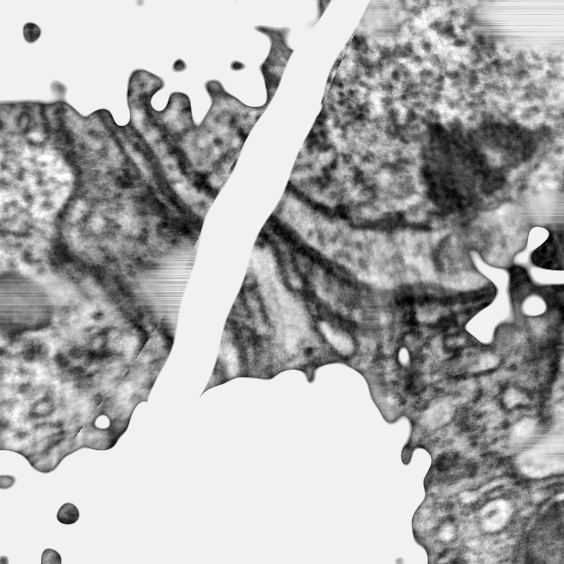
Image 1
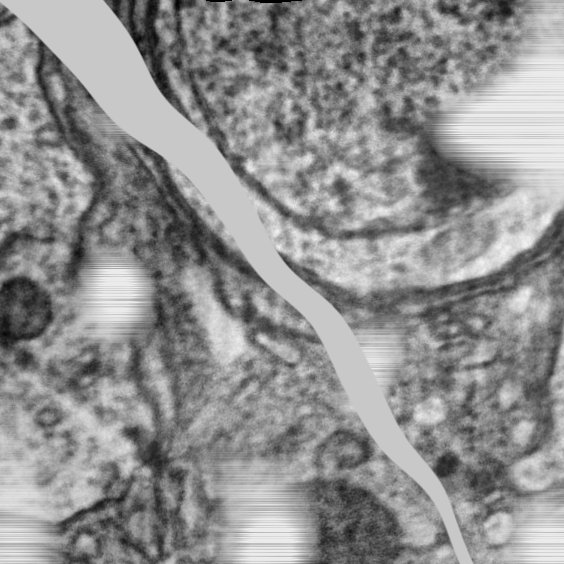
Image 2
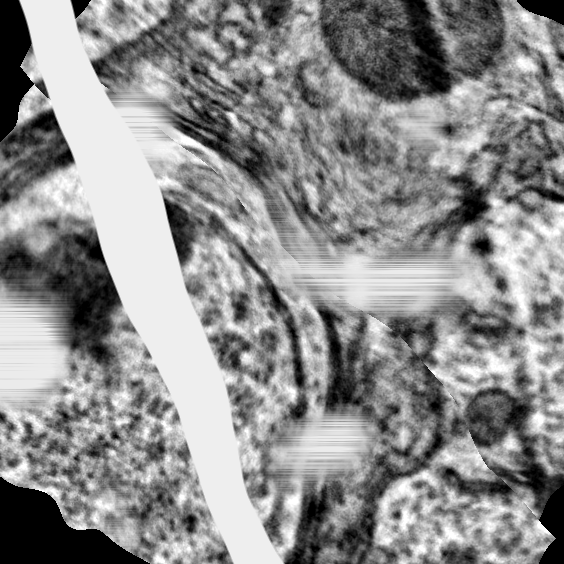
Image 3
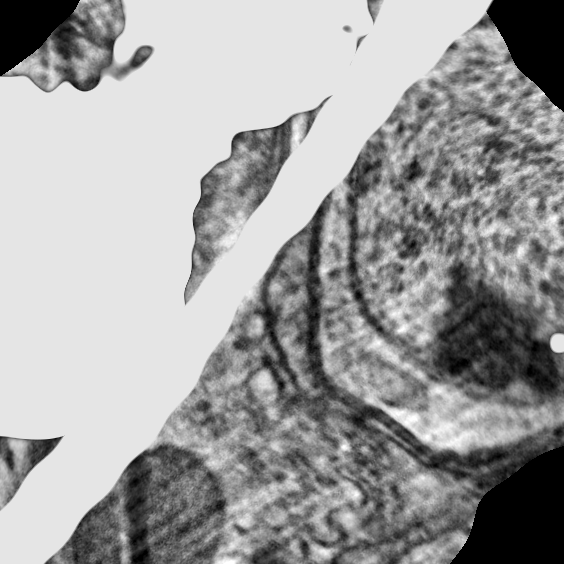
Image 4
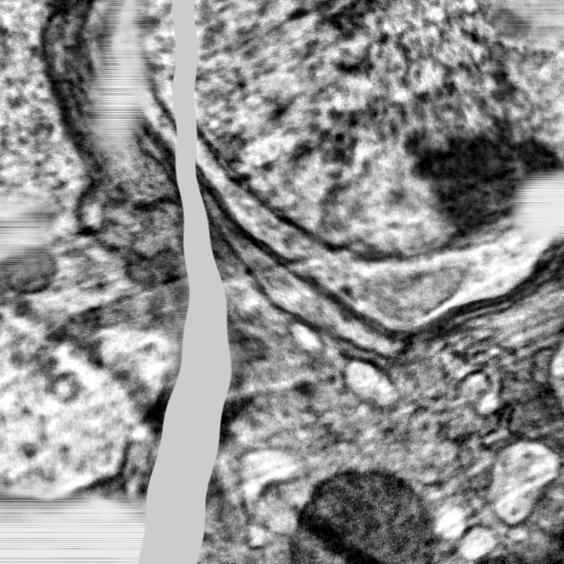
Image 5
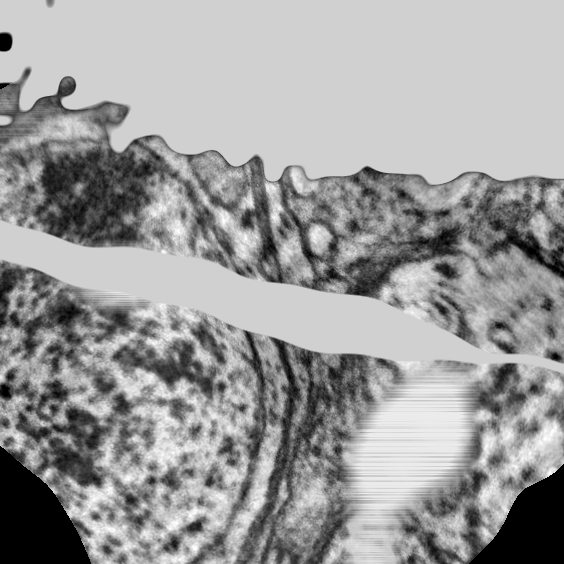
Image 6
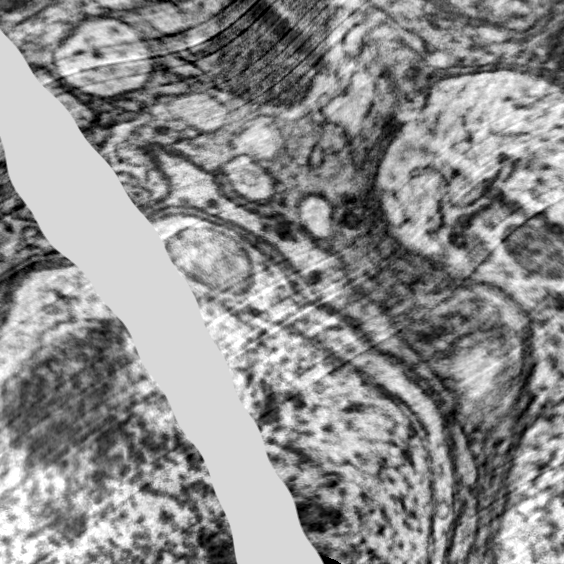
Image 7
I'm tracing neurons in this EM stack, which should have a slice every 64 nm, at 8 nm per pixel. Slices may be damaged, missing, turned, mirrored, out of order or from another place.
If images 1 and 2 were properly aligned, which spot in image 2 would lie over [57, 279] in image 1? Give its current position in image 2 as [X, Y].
[65, 286]

